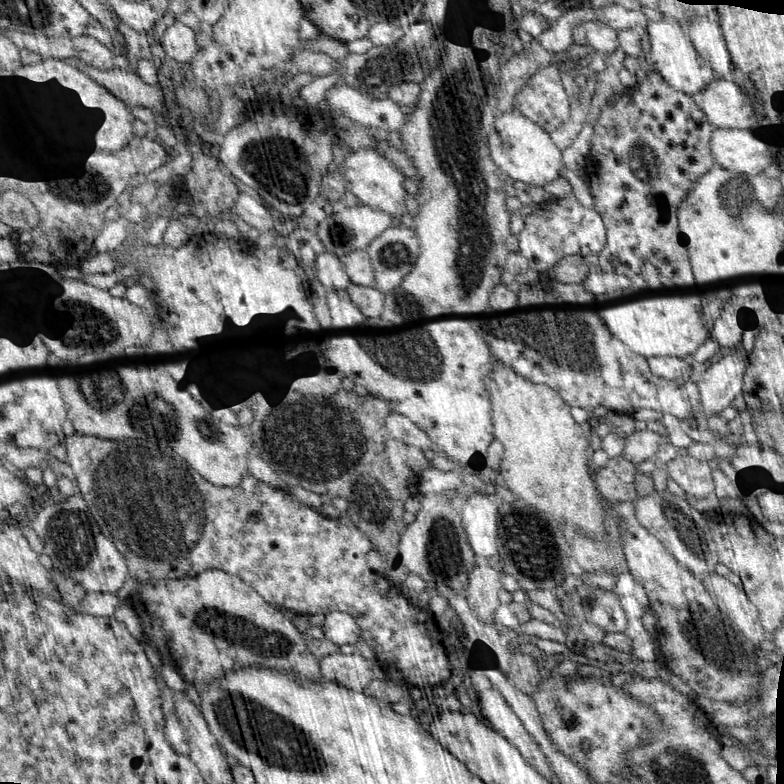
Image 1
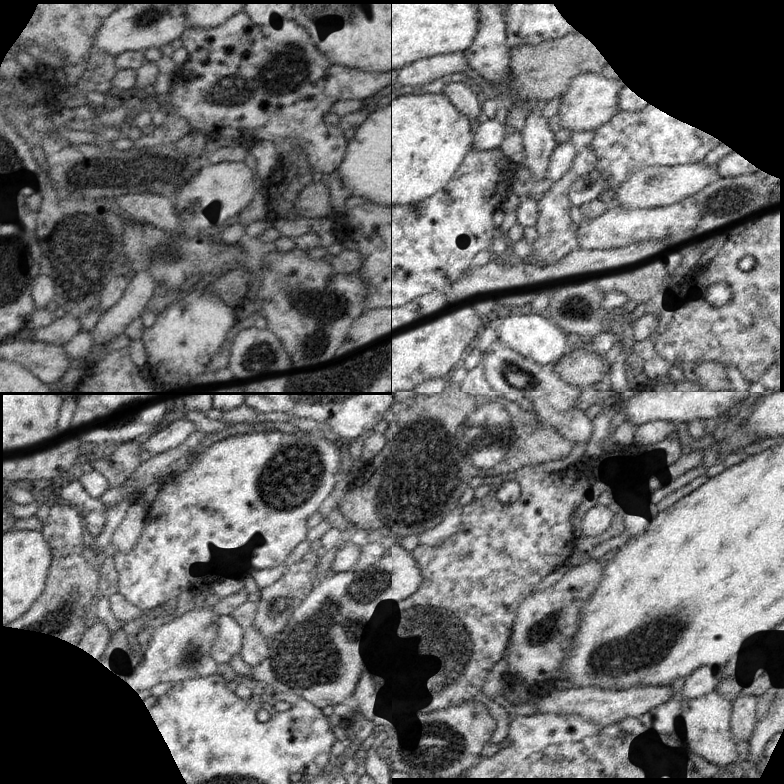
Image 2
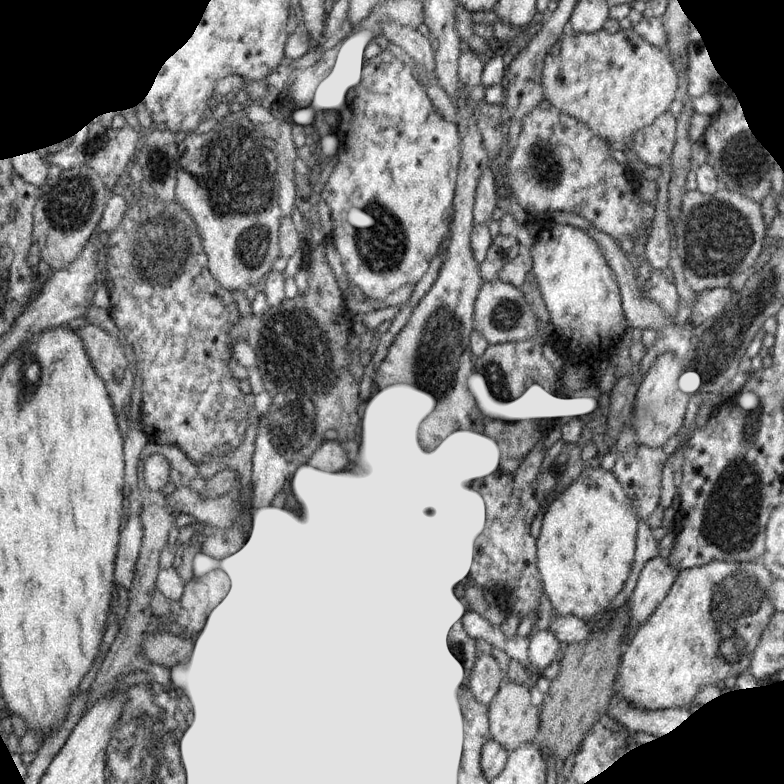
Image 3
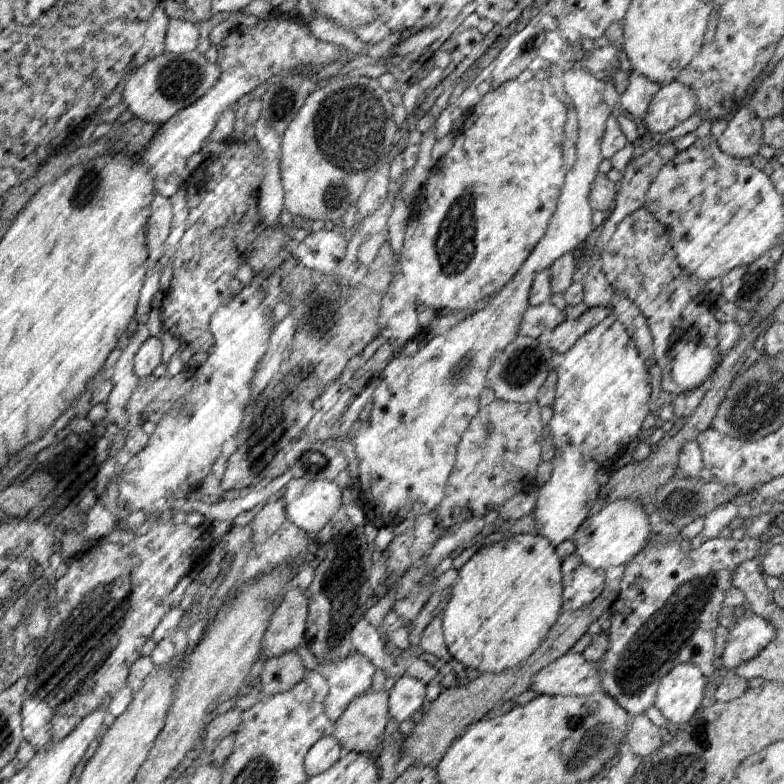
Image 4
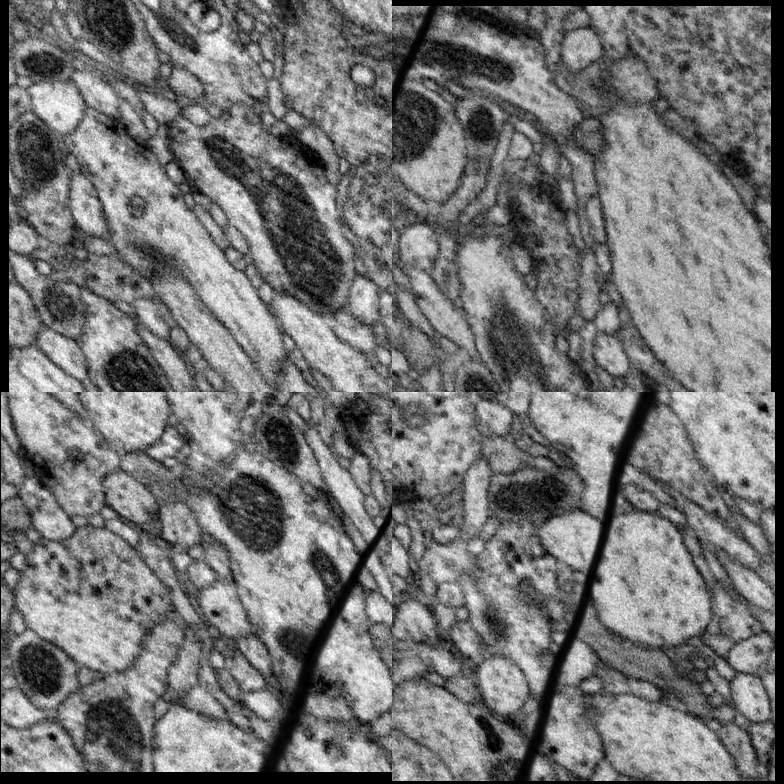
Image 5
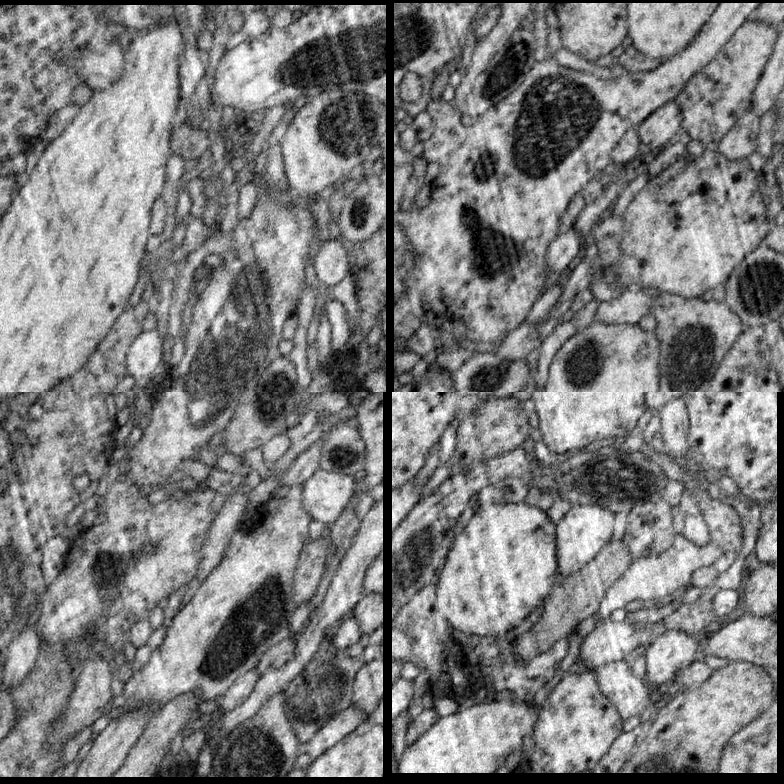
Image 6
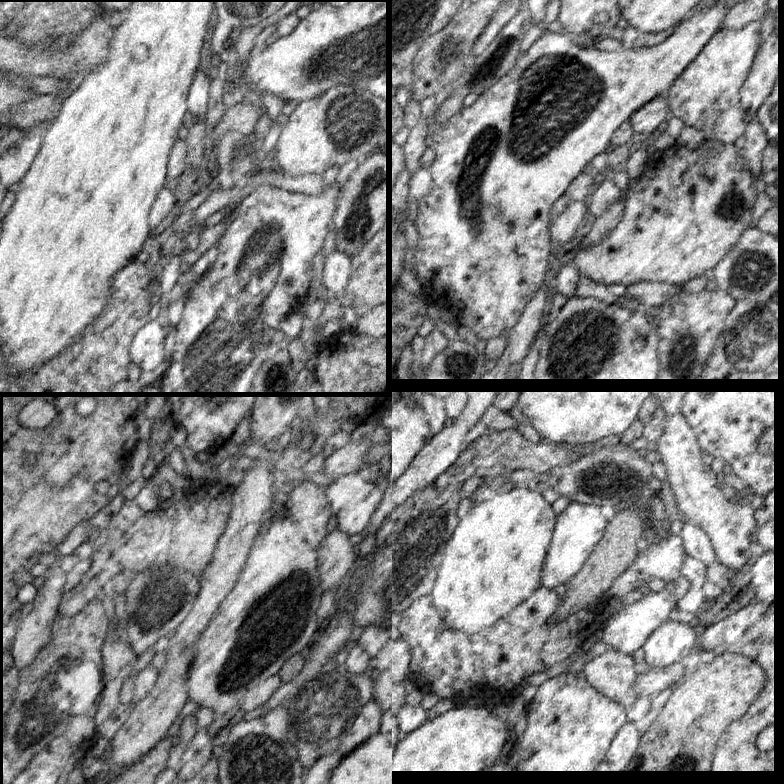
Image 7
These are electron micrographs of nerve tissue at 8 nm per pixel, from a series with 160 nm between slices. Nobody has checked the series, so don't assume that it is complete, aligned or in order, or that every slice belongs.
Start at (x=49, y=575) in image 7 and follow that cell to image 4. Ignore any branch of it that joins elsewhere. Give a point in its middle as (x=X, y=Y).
(x=36, y=717)

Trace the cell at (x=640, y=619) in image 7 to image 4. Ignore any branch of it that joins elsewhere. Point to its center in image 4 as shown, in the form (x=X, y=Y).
(x=573, y=675)

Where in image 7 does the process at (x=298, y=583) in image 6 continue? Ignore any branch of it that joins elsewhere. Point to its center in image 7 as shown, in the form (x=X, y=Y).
(x=336, y=555)

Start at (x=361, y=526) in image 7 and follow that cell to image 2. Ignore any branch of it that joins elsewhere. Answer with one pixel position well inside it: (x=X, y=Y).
(x=536, y=335)

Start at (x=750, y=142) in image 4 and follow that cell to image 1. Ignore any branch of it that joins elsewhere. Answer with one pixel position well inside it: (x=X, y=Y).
(x=179, y=40)

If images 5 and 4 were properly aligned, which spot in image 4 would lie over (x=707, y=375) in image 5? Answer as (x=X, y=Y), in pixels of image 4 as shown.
(x=55, y=373)

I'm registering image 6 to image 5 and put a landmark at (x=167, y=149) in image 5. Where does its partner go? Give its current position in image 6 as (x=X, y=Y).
(x=212, y=537)

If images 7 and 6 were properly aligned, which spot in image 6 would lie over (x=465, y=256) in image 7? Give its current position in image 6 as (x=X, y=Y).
(x=472, y=271)

